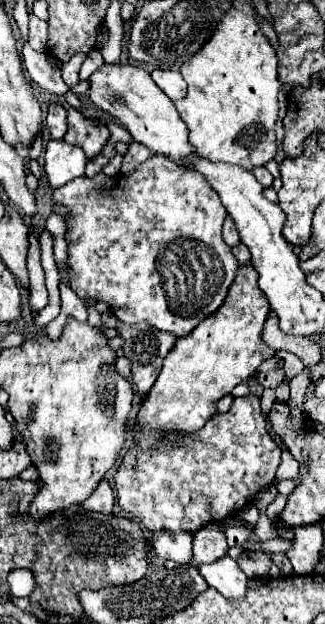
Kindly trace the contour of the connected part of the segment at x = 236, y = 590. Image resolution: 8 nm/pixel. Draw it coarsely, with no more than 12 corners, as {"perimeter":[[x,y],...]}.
{"perimeter":[[228,554],[198,566],[222,596],[246,594],[246,574]]}

